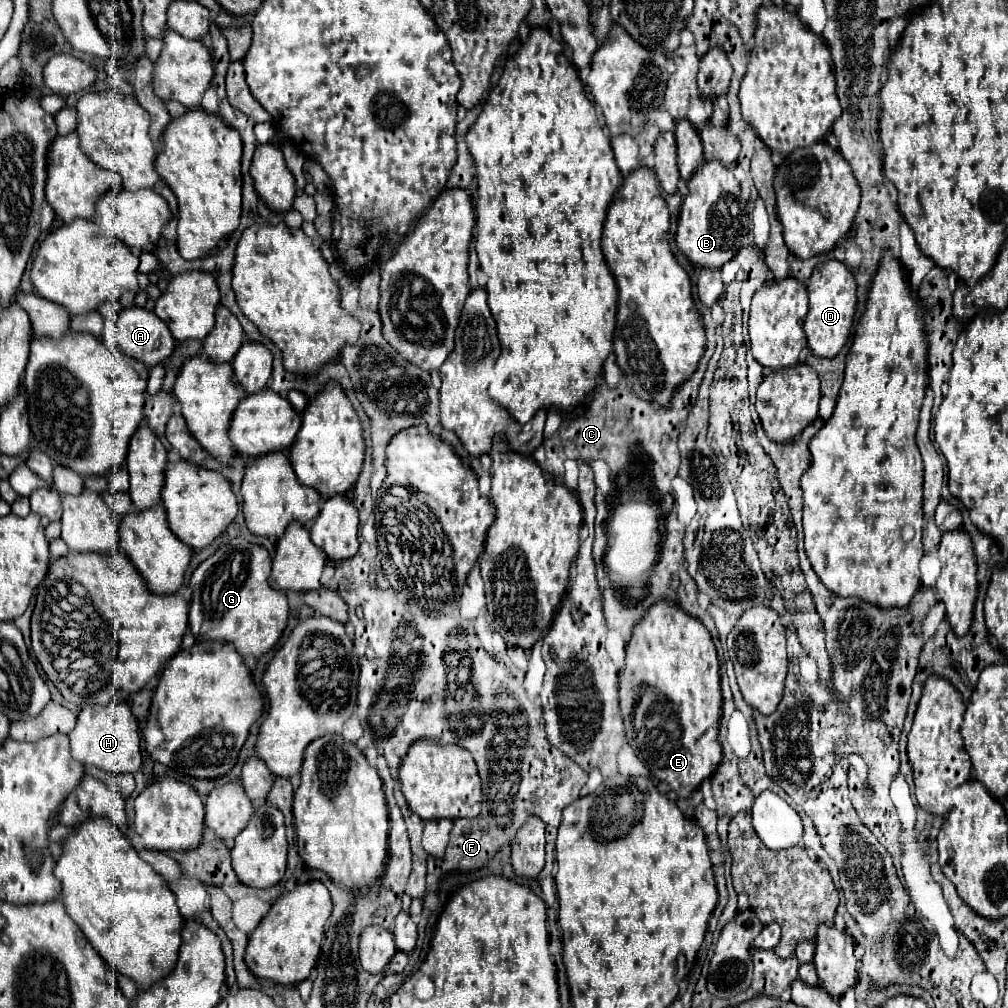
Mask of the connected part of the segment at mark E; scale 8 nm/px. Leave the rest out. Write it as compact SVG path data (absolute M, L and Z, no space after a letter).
M658 601L648 609L646 617L634 627L632 639L626 645L626 667L620 677L620 709L626 739L652 777L668 783L680 799L690 797L702 781L714 775L718 763L722 763L722 745L718 743L722 689L718 669L720 663L708 629L668 601Z

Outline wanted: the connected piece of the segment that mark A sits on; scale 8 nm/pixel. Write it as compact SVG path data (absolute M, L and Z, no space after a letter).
M122 309L115 325L120 351L148 367L160 365L176 347L176 339L170 335L166 323L146 309Z

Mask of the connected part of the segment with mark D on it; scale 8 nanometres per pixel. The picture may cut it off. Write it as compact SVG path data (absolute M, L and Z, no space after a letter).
M830 259L826 263L816 265L816 269L814 269L814 273L806 285L808 285L808 297L810 297L808 317L804 321L808 347L816 357L832 359L842 351L842 347L846 345L850 331L852 331L852 323L854 323L854 315L856 315L856 303L858 303L854 275L852 275L852 271L848 271L844 267L844 263Z

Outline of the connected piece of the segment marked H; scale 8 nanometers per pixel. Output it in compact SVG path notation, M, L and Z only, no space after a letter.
M122 701L112 703L108 707L84 707L78 715L78 723L70 737L70 753L72 759L80 765L90 765L102 769L110 775L124 775L136 773L142 767L140 755L140 735L138 723L130 711L130 707Z

